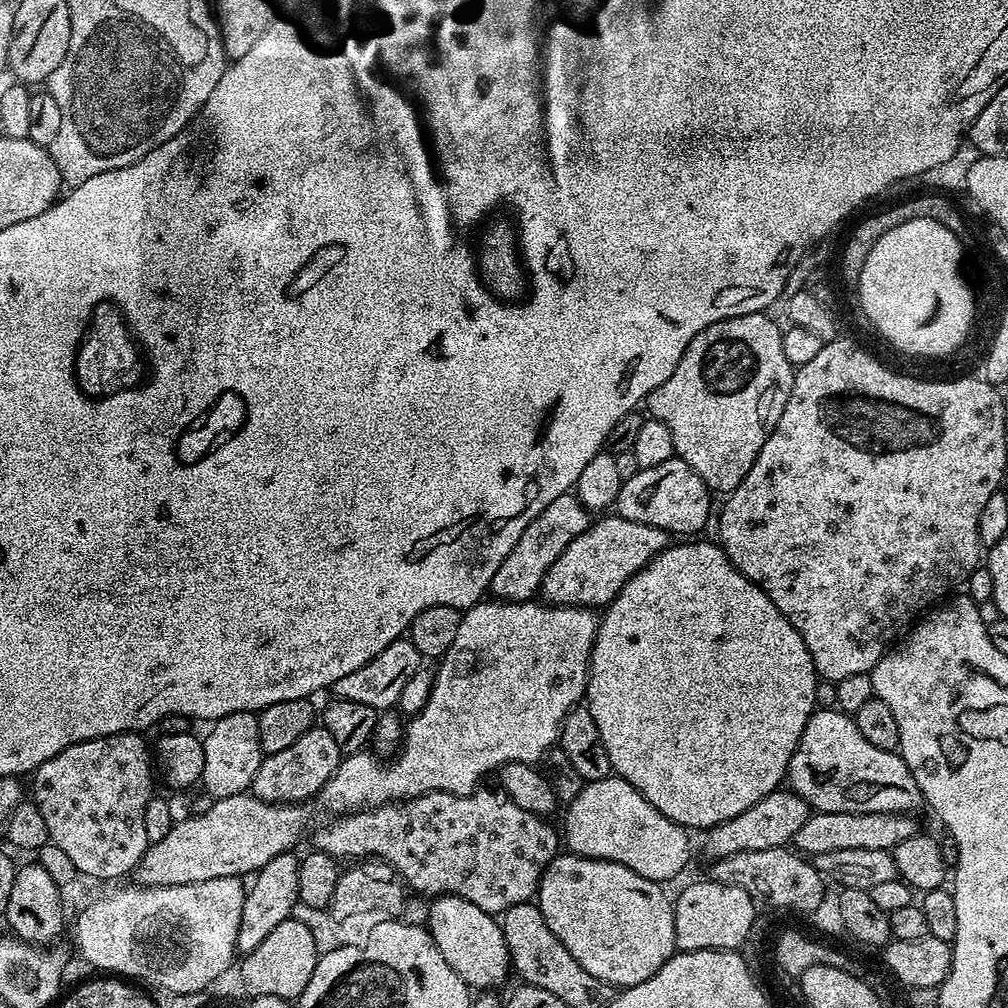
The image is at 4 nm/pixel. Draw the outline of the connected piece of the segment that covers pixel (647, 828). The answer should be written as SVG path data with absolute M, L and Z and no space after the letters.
M609 774L601 780L590 780L572 800L564 816L562 840L569 853L586 860L618 862L642 878L657 882L672 880L688 864L684 853L686 830L670 818L666 818L630 782Z

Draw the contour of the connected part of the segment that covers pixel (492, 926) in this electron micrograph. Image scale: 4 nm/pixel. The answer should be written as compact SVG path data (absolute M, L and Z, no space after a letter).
M438 896L428 905L426 927L432 933L438 950L442 950L442 958L446 958L446 962L450 962L450 970L454 970L454 974L458 974L458 978L462 978L462 982L466 982L469 989L496 990L499 989L499 984L507 978L508 972L510 976L510 957L504 930L501 921L493 913L478 910L478 906L474 906L474 902L466 902L457 896Z

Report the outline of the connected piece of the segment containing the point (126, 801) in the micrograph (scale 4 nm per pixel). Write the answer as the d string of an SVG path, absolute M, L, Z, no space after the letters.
M119 732L78 742L31 773L30 800L46 822L48 839L74 861L81 877L116 880L135 873L148 848L144 817L146 804L154 797L154 760L144 738Z

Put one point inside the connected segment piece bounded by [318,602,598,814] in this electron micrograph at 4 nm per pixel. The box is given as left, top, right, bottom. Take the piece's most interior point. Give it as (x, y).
(502, 692)

